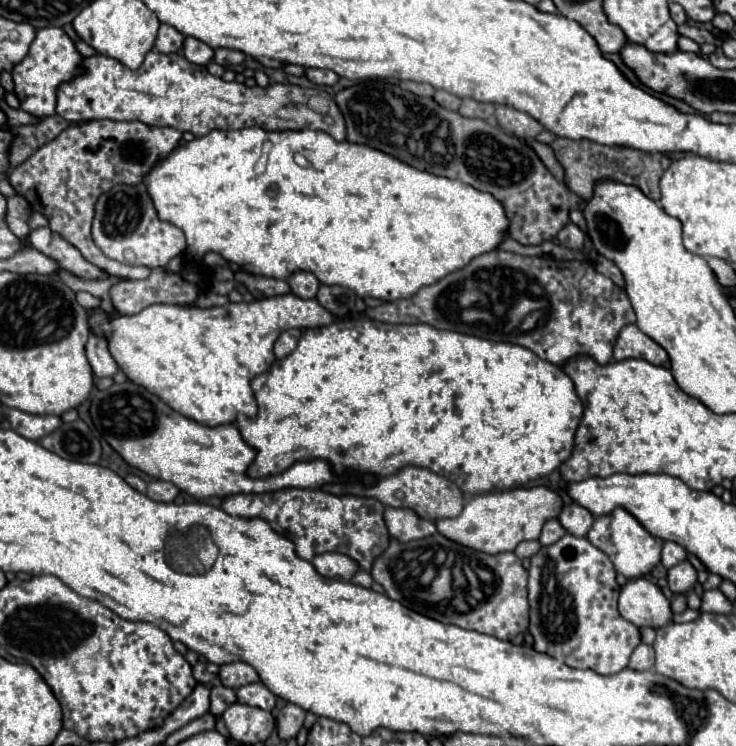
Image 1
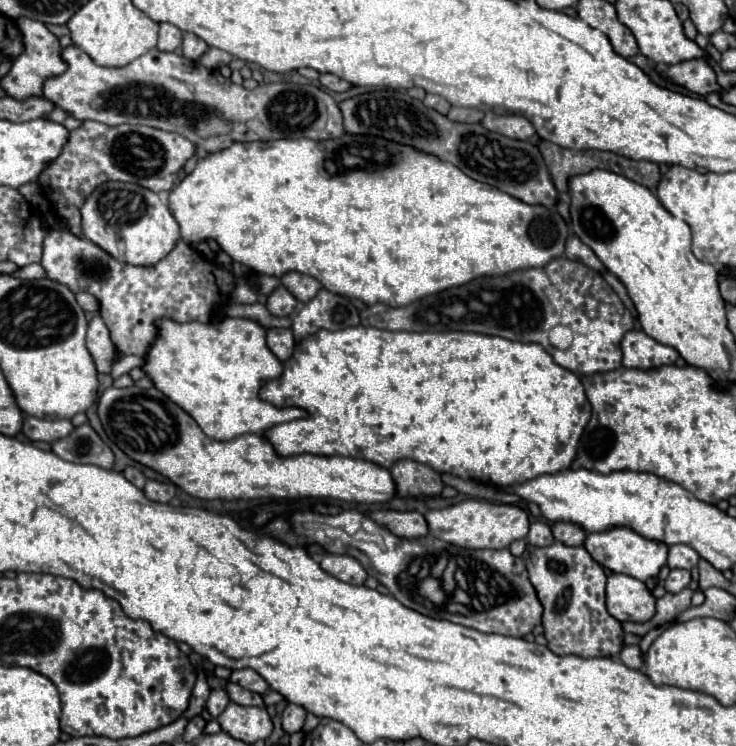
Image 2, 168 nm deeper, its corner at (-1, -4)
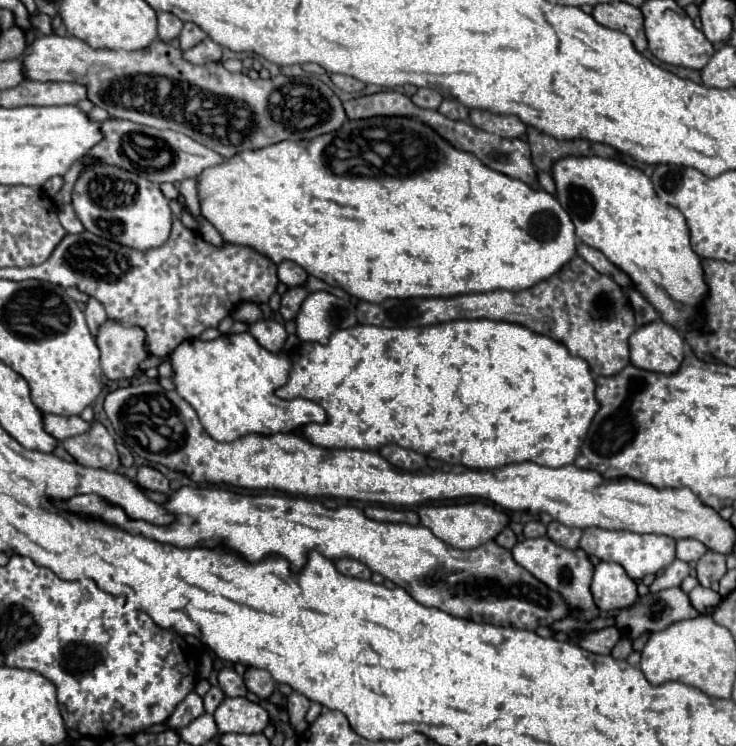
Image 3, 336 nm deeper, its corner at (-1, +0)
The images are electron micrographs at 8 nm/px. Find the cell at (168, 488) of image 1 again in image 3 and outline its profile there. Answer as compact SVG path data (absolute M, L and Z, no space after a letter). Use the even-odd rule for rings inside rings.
M142 466L138 468L138 476L136 476L138 486L146 488L146 490L156 490L156 492L168 492L168 478L164 474L160 474L154 468Z

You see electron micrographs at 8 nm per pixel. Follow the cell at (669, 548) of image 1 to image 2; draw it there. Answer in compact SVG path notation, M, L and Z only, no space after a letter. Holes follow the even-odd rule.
M688 544L670 546L670 554L668 554L670 568L692 568L698 564L698 560L700 560L700 554Z

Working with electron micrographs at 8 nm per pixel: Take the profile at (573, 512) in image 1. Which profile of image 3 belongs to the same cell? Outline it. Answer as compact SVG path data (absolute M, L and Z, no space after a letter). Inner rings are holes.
M552 520L548 524L548 538L554 540L554 544L562 546L562 548L578 548L582 530L580 528L568 528L558 520Z

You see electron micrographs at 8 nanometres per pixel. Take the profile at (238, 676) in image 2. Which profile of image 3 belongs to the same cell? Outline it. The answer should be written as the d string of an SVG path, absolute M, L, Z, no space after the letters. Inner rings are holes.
M248 668L244 672L244 682L246 682L246 688L260 698L268 698L276 688L276 682L270 676L270 672L260 668Z

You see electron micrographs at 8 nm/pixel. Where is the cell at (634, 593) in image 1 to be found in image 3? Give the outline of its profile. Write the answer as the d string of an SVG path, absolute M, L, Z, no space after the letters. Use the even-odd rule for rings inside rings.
M600 562L596 566L590 590L596 606L602 612L622 610L638 600L636 582L626 574L620 564L614 562Z

